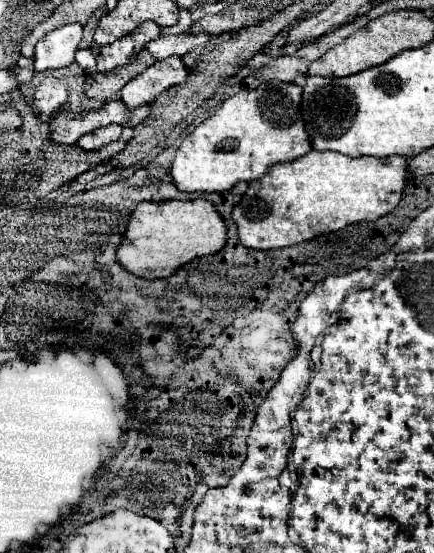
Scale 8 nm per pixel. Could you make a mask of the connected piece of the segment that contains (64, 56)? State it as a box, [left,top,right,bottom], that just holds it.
[34,23,82,69]

